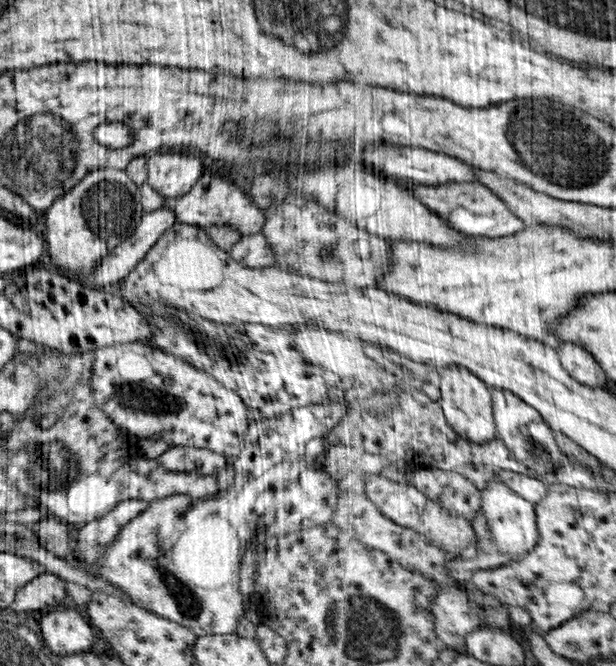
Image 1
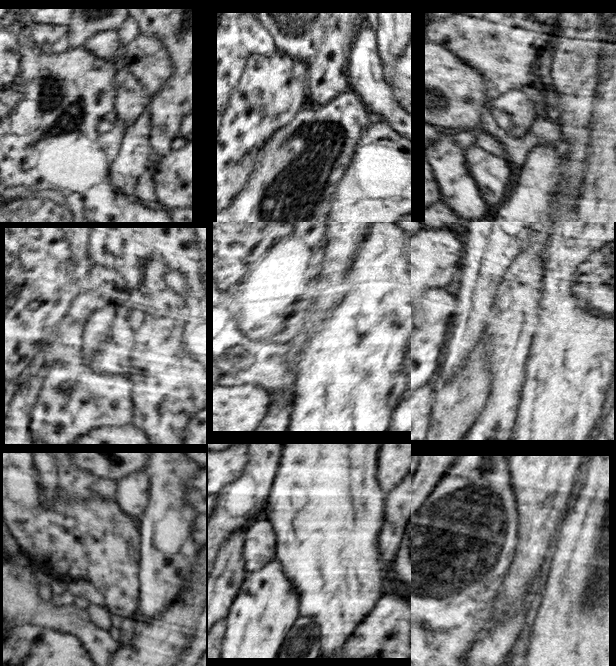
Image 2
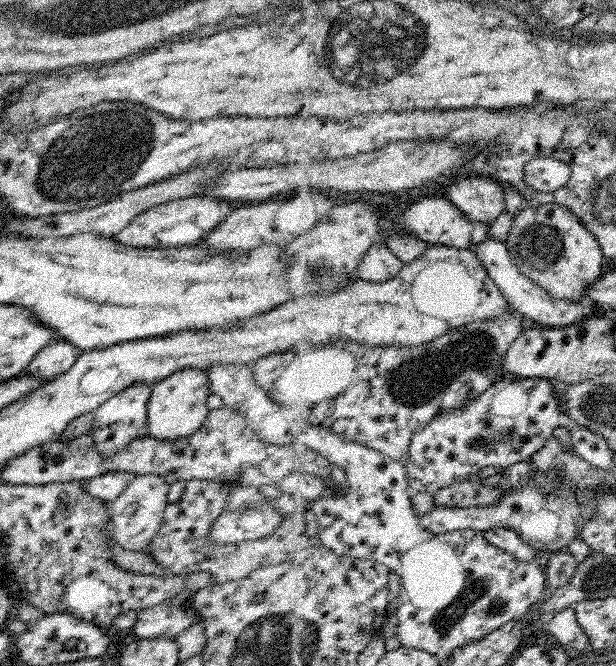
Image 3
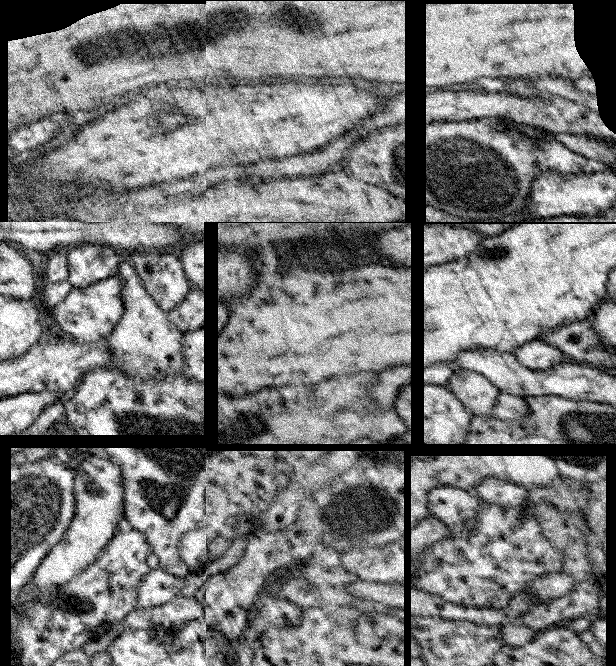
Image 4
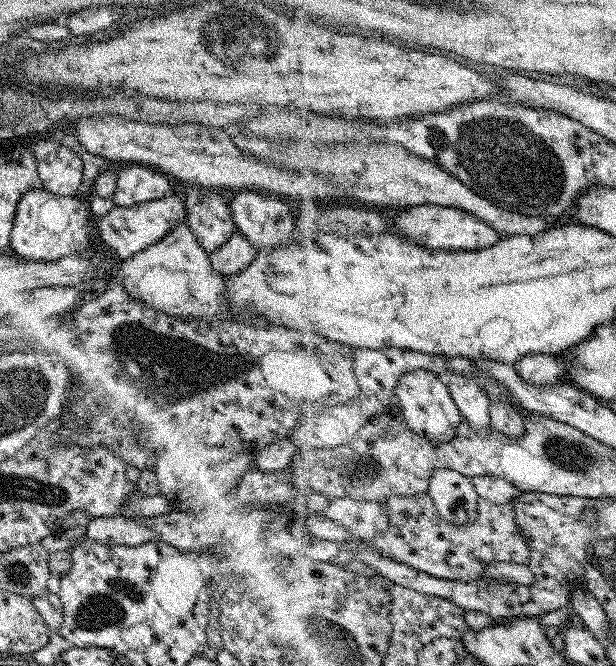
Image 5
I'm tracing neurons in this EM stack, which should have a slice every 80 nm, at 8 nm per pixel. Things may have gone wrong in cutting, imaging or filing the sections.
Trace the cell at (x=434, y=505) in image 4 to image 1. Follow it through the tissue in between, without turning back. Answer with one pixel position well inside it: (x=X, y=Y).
(x=512, y=518)

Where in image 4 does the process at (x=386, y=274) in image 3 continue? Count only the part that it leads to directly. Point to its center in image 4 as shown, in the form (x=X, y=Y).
(x=193, y=313)

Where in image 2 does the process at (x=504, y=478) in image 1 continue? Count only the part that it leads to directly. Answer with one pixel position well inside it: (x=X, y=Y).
(x=133, y=494)

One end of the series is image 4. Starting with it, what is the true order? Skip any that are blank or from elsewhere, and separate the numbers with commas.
4, 5, 2, 3, 1

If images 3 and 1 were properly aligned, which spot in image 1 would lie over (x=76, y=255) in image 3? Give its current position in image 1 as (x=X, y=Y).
(x=558, y=239)

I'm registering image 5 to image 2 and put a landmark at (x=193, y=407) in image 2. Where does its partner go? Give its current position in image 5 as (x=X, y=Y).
(x=405, y=438)

